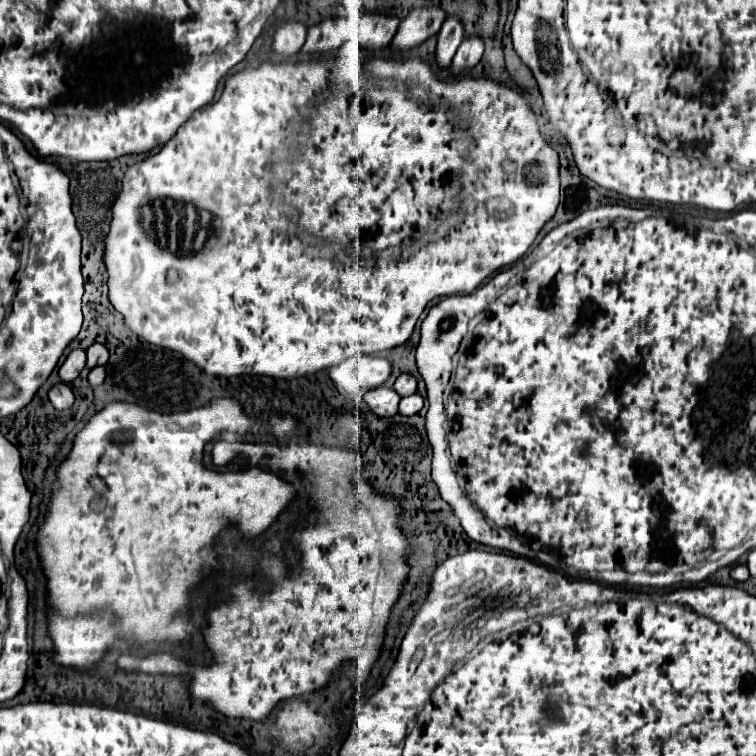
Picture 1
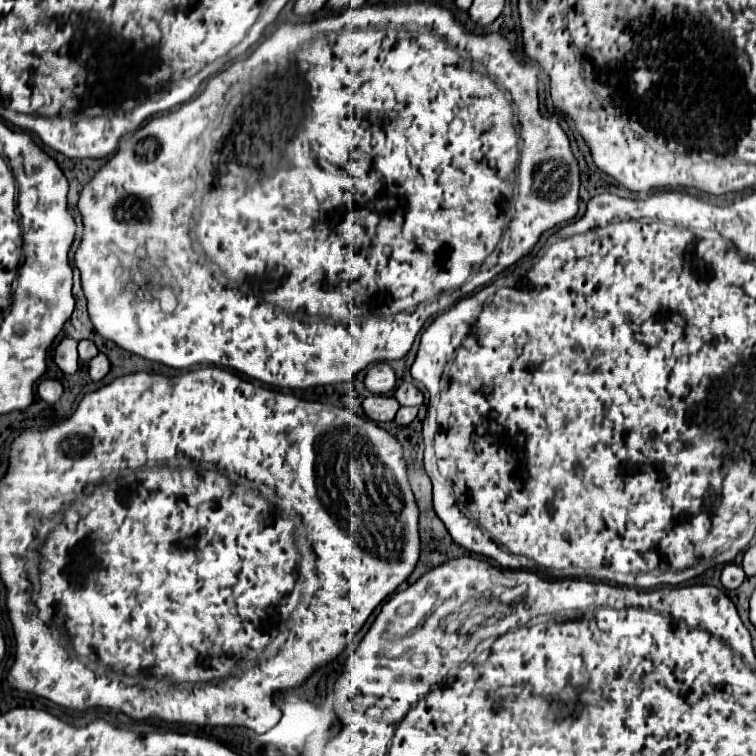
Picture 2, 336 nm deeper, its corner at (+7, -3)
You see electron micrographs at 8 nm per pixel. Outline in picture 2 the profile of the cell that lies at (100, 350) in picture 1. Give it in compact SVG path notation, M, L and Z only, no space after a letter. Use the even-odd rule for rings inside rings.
M79 341L79 359L83 361L91 361L97 355L97 347L93 341Z

